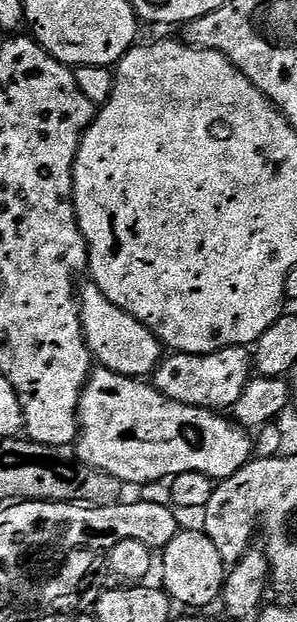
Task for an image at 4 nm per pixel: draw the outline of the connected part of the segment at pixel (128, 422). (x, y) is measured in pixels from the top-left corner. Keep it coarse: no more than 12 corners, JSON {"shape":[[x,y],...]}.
{"shape":[[102,366],[75,458],[125,485],[228,479],[254,455],[231,418]]}

